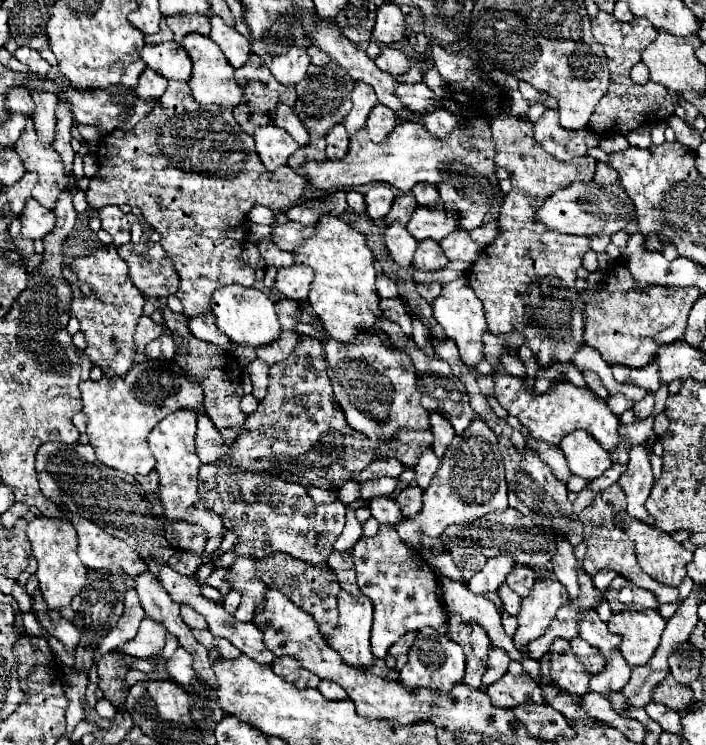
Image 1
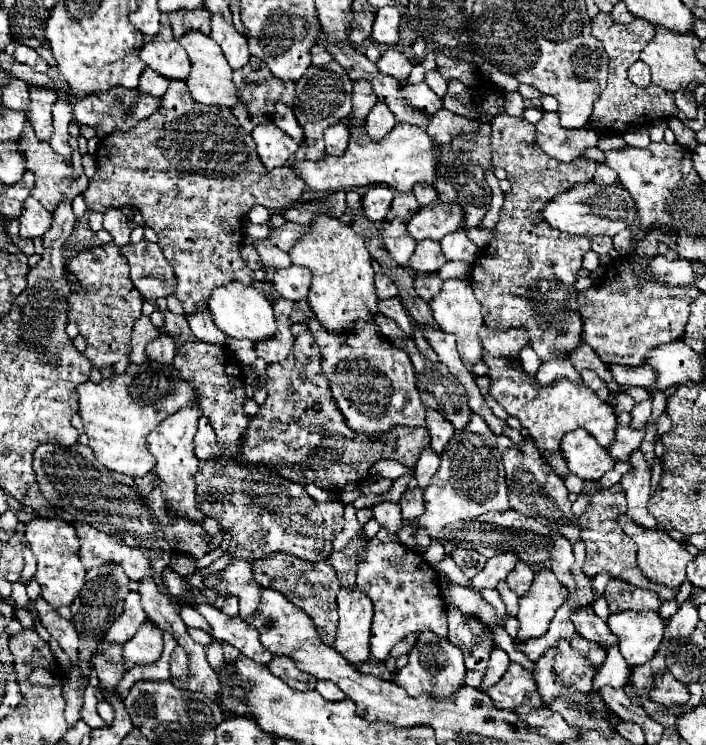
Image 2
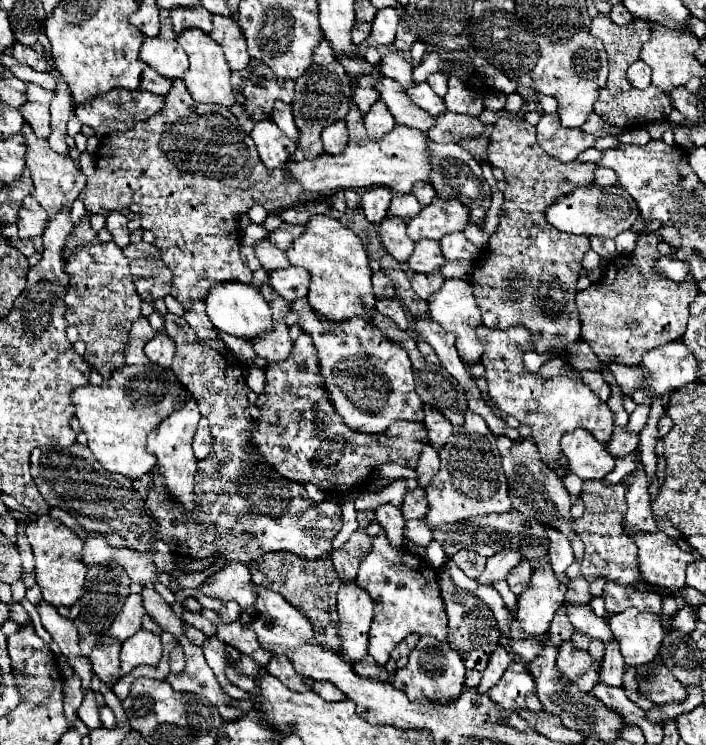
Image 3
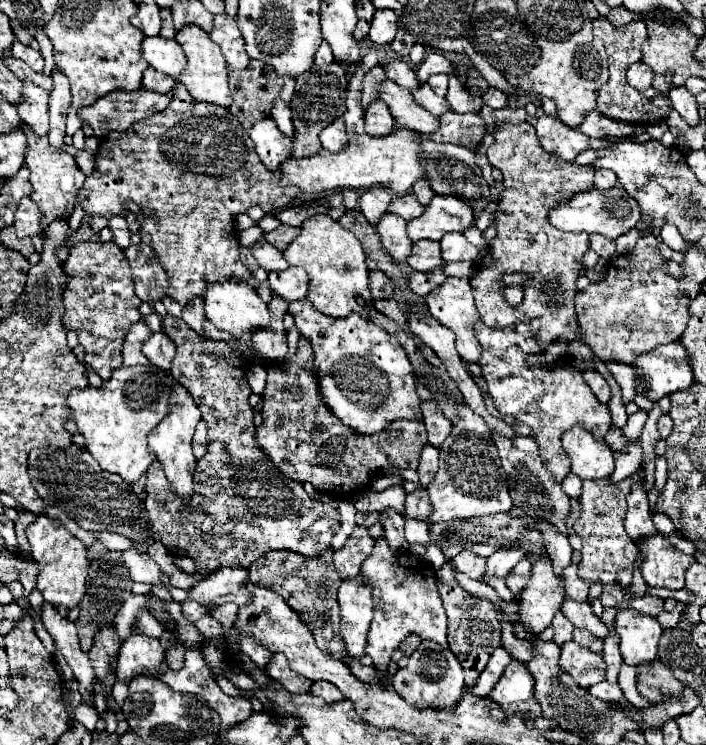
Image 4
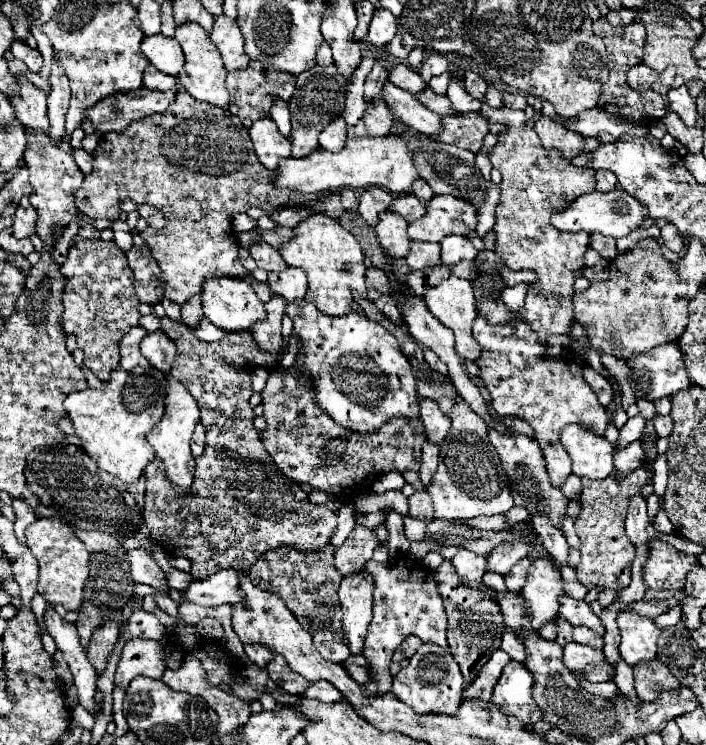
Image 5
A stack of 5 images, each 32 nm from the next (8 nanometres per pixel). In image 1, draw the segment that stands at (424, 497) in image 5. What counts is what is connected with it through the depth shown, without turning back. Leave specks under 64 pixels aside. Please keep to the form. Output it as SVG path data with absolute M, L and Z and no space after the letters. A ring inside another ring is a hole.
M408 486L406 490L402 490L398 496L398 506L400 506L404 518L412 518L412 516L420 514L420 510L422 510L422 488Z

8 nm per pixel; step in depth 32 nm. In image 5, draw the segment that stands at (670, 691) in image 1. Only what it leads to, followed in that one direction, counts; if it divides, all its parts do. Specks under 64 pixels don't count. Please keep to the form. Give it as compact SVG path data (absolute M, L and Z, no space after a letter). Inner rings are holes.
M658 658L640 662L634 666L634 688L640 700L652 702L658 698L658 692L662 690L676 690L680 682L672 676L666 664L662 664Z

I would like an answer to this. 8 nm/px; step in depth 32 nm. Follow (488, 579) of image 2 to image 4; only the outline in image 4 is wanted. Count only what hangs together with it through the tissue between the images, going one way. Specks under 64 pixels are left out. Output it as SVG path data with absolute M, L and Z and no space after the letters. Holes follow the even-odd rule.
M504 546L500 550L496 550L490 558L488 558L488 568L486 568L486 576L500 576L504 578L516 562L520 562L526 556L526 550L522 546Z

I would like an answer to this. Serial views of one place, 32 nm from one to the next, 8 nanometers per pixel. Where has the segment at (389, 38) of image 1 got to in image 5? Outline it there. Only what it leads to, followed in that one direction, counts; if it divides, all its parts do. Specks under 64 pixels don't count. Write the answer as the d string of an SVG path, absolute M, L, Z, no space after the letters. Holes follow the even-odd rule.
M376 10L368 28L368 42L374 46L384 46L396 34L396 18L390 10Z

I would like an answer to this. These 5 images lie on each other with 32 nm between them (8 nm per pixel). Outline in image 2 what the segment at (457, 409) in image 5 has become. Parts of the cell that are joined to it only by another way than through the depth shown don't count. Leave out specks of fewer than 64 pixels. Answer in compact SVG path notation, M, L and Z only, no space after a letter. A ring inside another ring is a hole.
M470 414L468 424L454 432L454 436L448 440L440 460L440 470L432 476L432 482L426 488L426 512L418 520L418 524L424 526L432 538L436 538L446 524L456 520L474 520L486 512L510 510L504 466L500 460L500 450L496 448L496 434L480 416Z

